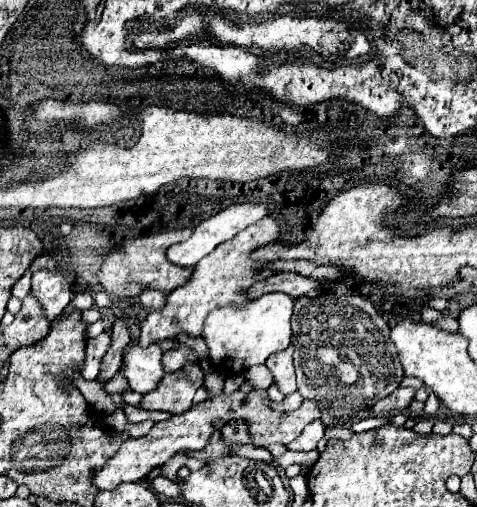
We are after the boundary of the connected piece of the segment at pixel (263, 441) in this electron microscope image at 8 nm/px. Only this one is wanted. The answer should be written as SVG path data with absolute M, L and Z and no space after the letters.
M236 390L232 394L220 392L218 396L192 406L188 412L184 412L180 416L172 416L170 420L156 422L154 428L144 438L126 440L120 446L120 450L114 454L114 458L110 458L104 464L104 468L94 476L92 484L98 486L98 490L112 490L120 482L138 482L138 480L144 480L152 468L168 462L176 452L202 450L216 430L214 420L222 420L222 422L230 422L236 418L244 420L248 426L252 444L266 448L270 444L284 444L284 446L290 444L292 440L296 440L300 436L300 432L304 430L306 424L320 418L320 406L316 404L316 400L304 400L300 404L300 408L292 410L292 412L276 412L270 408L270 404L272 402L270 402L270 398L264 396L264 390L252 390L252 392Z

